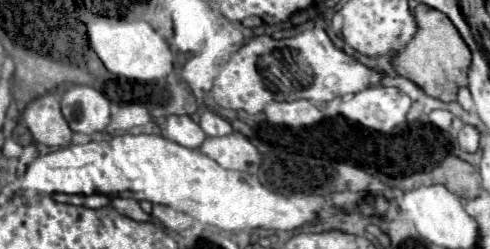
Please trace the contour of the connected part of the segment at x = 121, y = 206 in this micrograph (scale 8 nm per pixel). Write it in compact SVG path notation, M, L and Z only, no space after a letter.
M114 197L112 199L112 207L120 213L120 215L126 215L134 221L150 221L150 215L146 215L142 209L140 209L140 203L136 199L122 199L122 197Z

